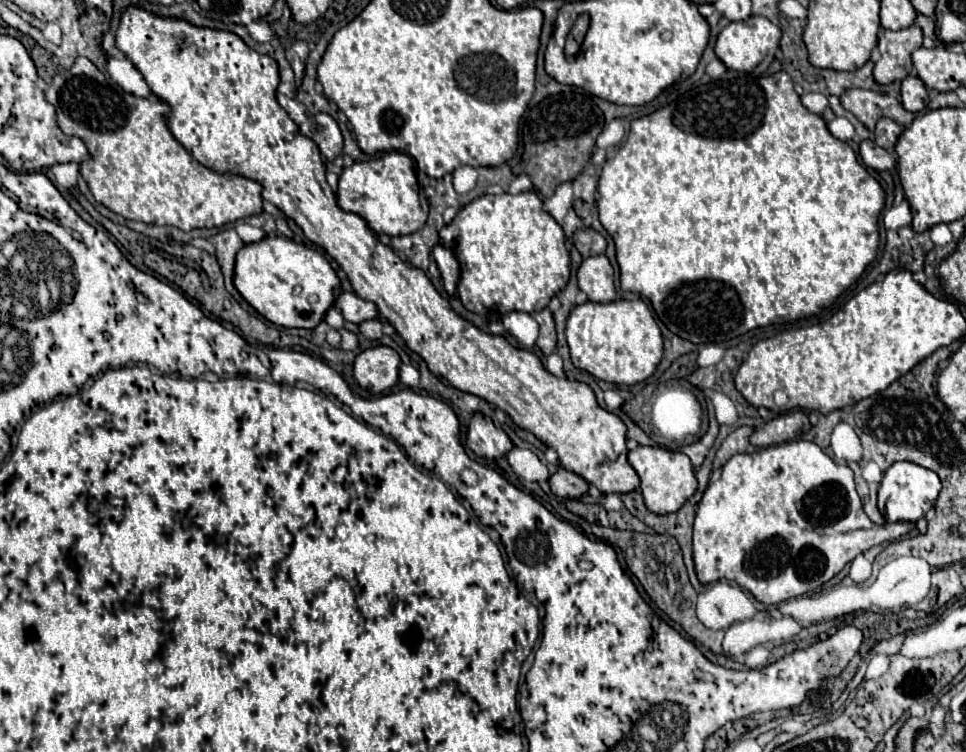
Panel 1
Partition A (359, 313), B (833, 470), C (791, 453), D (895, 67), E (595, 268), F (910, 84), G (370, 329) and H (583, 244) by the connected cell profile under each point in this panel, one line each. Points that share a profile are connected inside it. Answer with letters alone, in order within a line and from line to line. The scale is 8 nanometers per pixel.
A
B C
D
E
F
G
H

